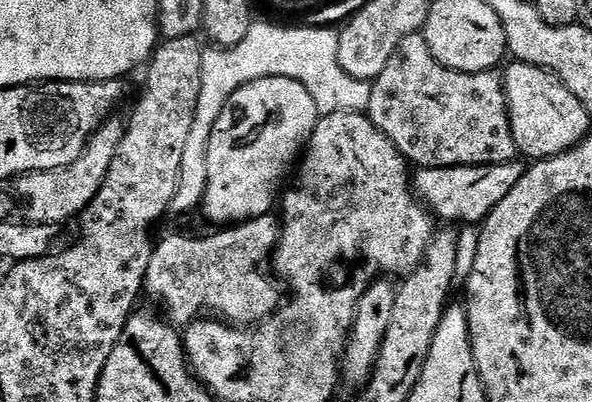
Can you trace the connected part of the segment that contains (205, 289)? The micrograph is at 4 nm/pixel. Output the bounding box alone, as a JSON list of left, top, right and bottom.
[144,213,283,327]

